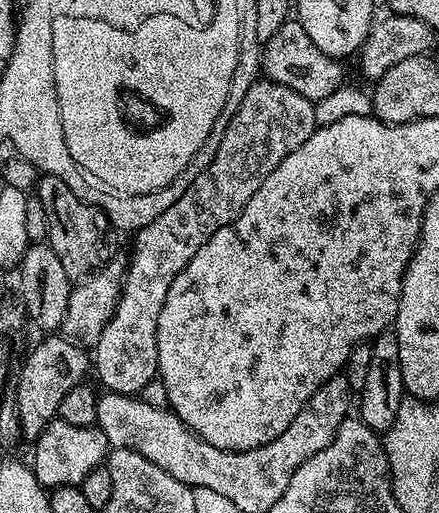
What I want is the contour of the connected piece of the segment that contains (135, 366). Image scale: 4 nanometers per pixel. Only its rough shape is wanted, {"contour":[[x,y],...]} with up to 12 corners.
{"contour":[[267,78],[216,158],[133,233],[92,348],[103,389],[157,377],[176,274],[316,127],[314,101]]}

